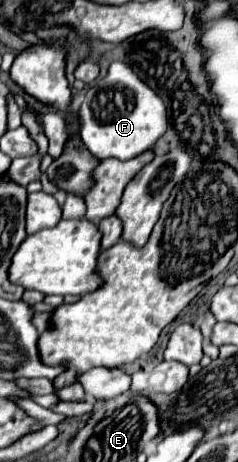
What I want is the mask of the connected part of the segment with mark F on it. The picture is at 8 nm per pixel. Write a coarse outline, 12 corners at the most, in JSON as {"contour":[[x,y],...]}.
{"contour":[[114,61],[86,91],[82,141],[132,159],[166,133],[162,99]]}

